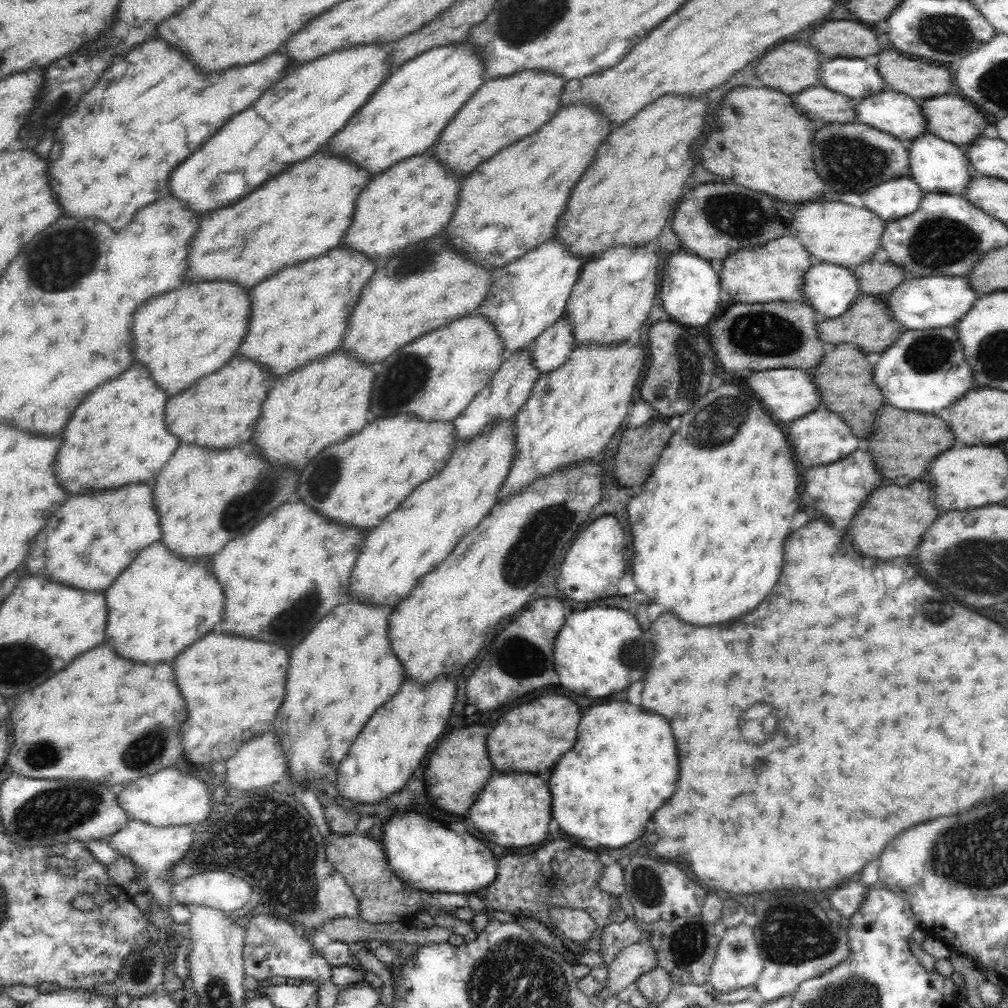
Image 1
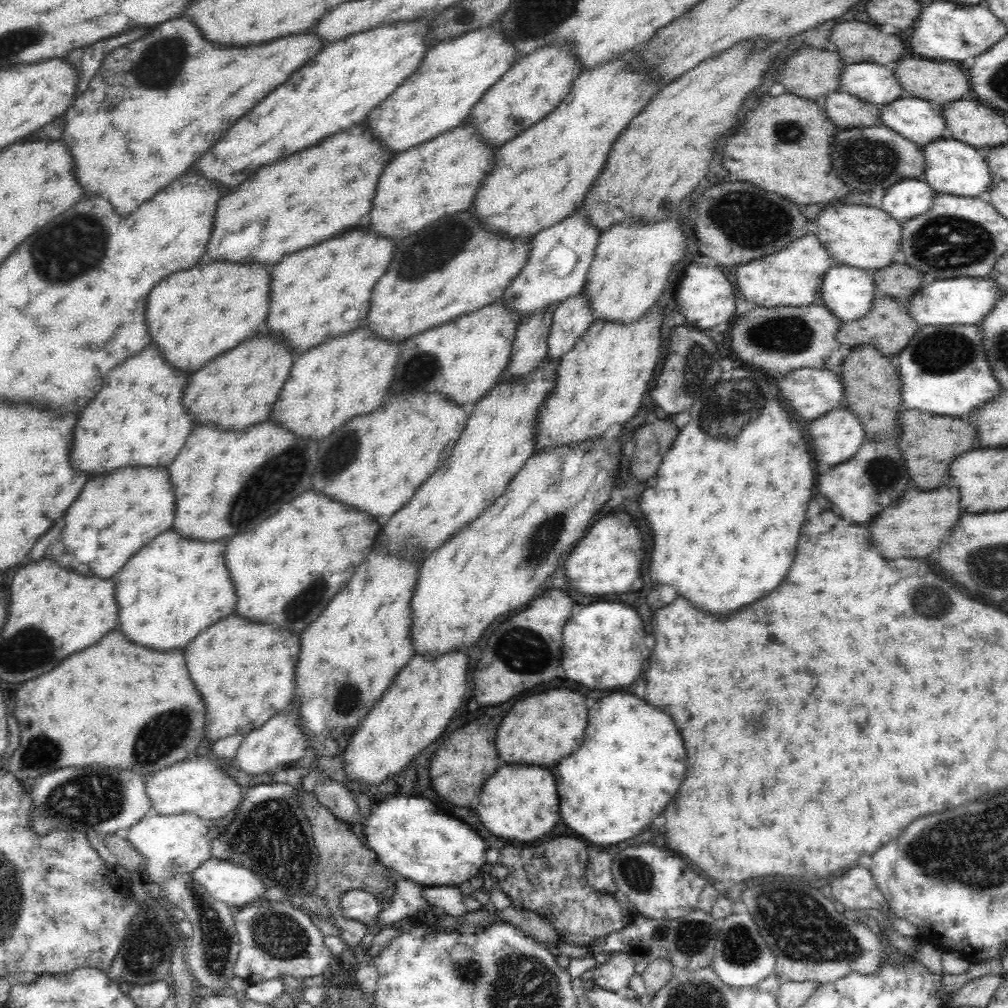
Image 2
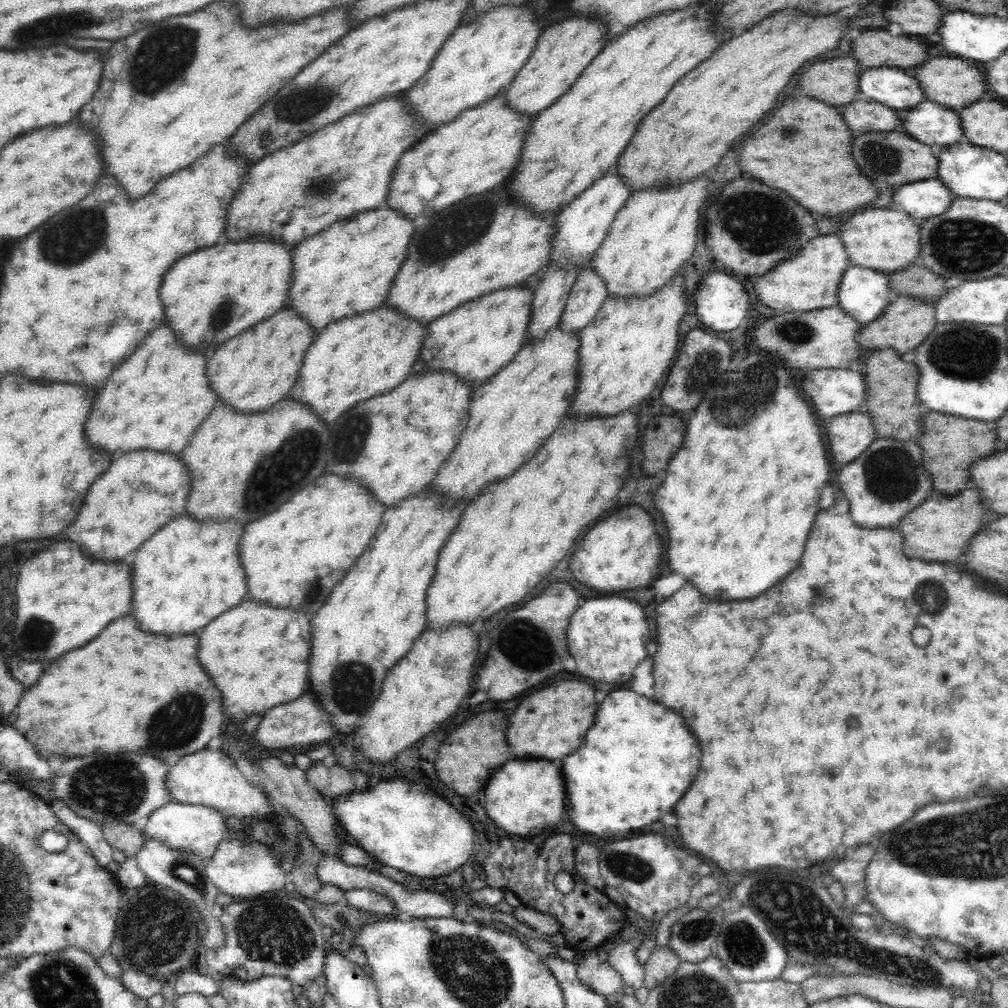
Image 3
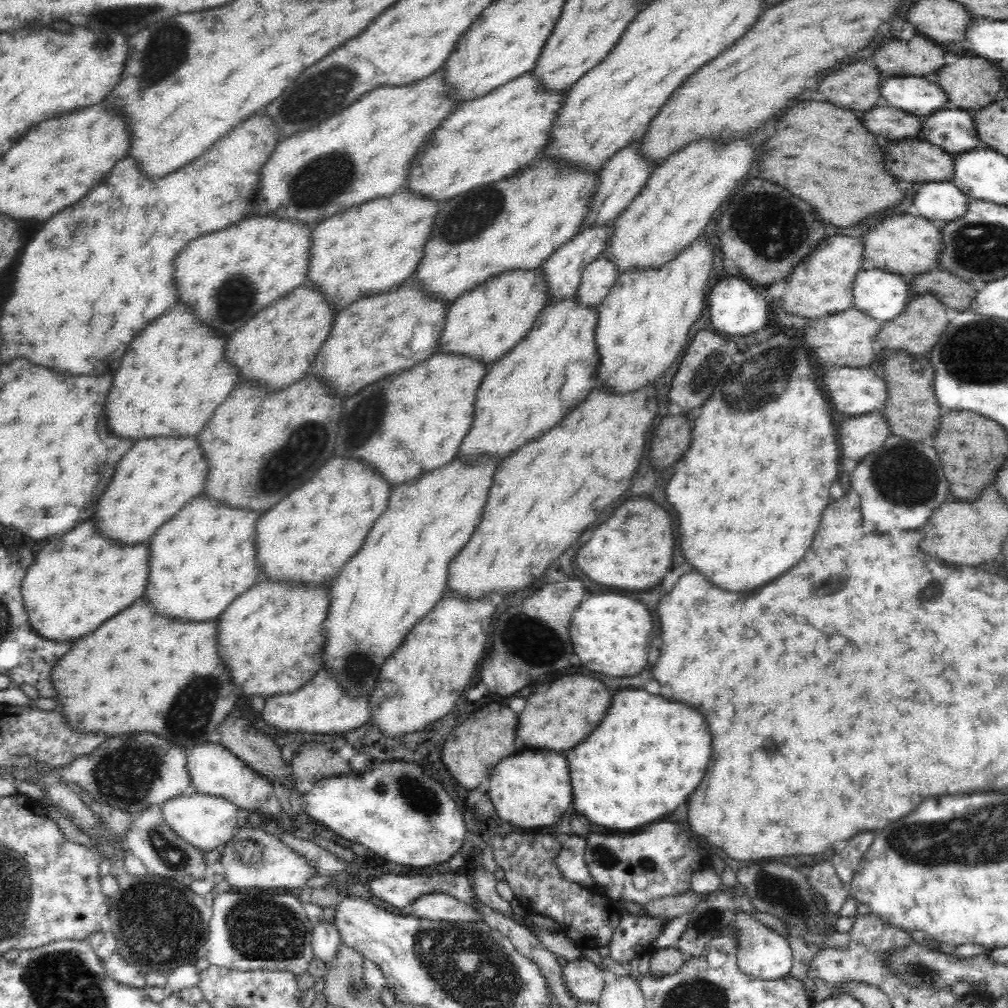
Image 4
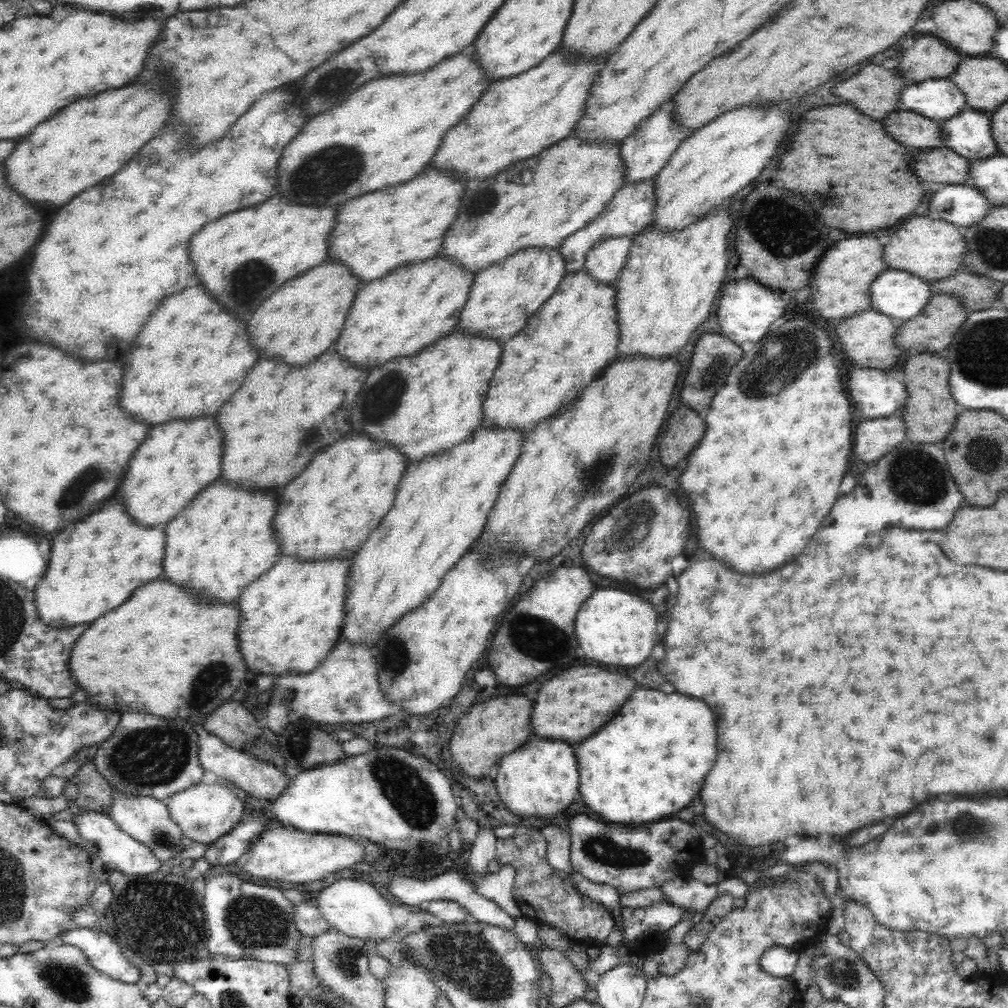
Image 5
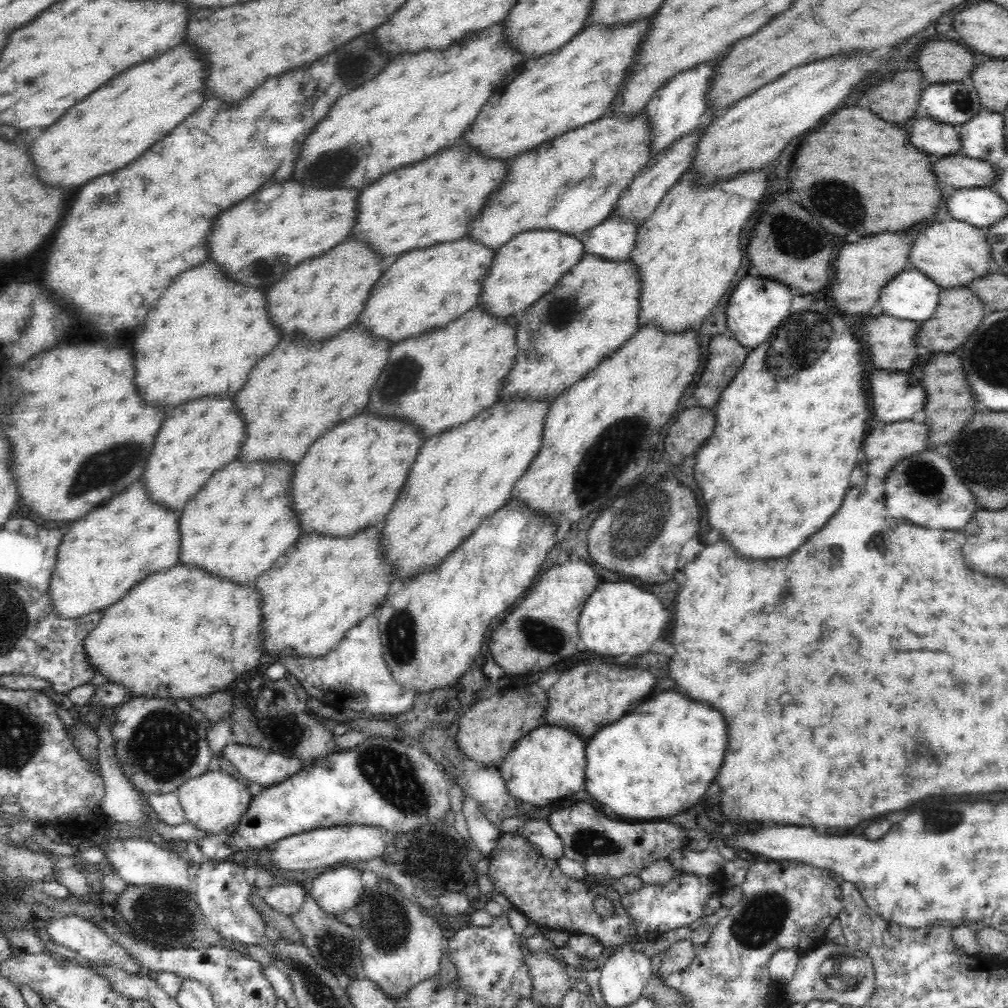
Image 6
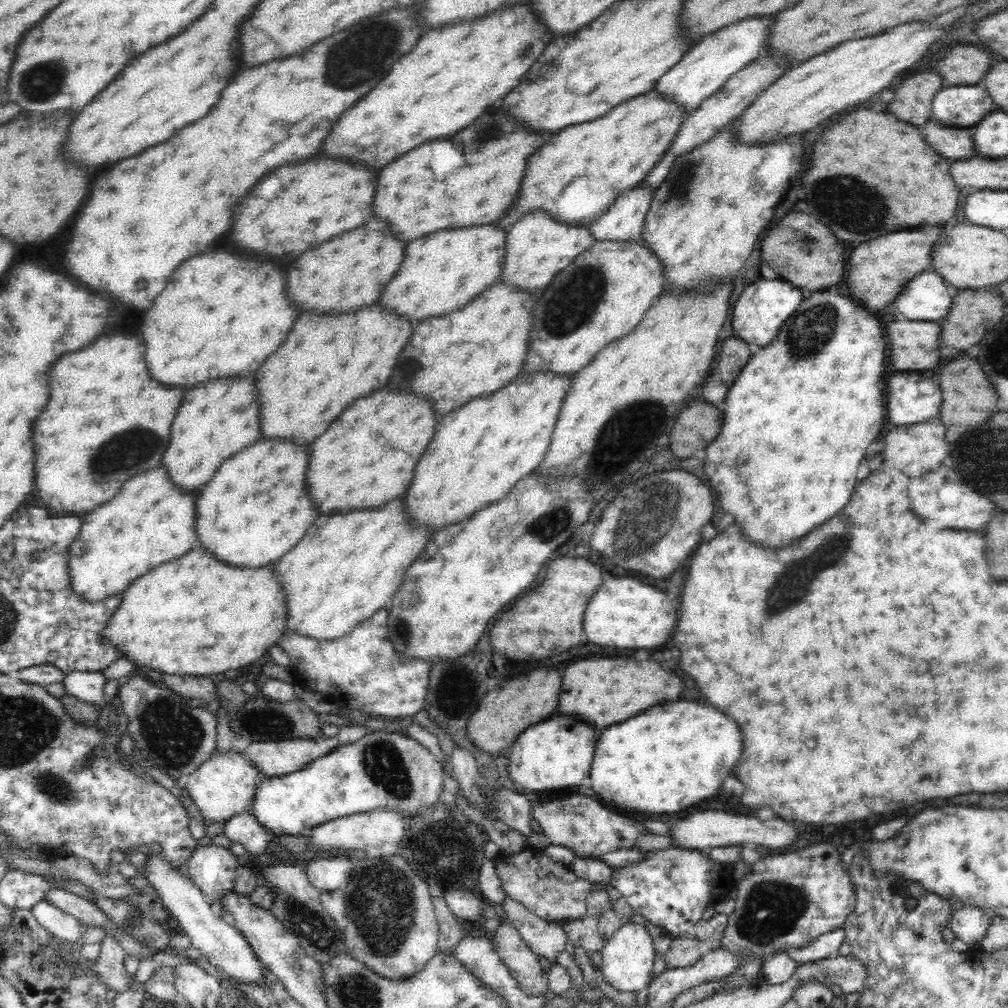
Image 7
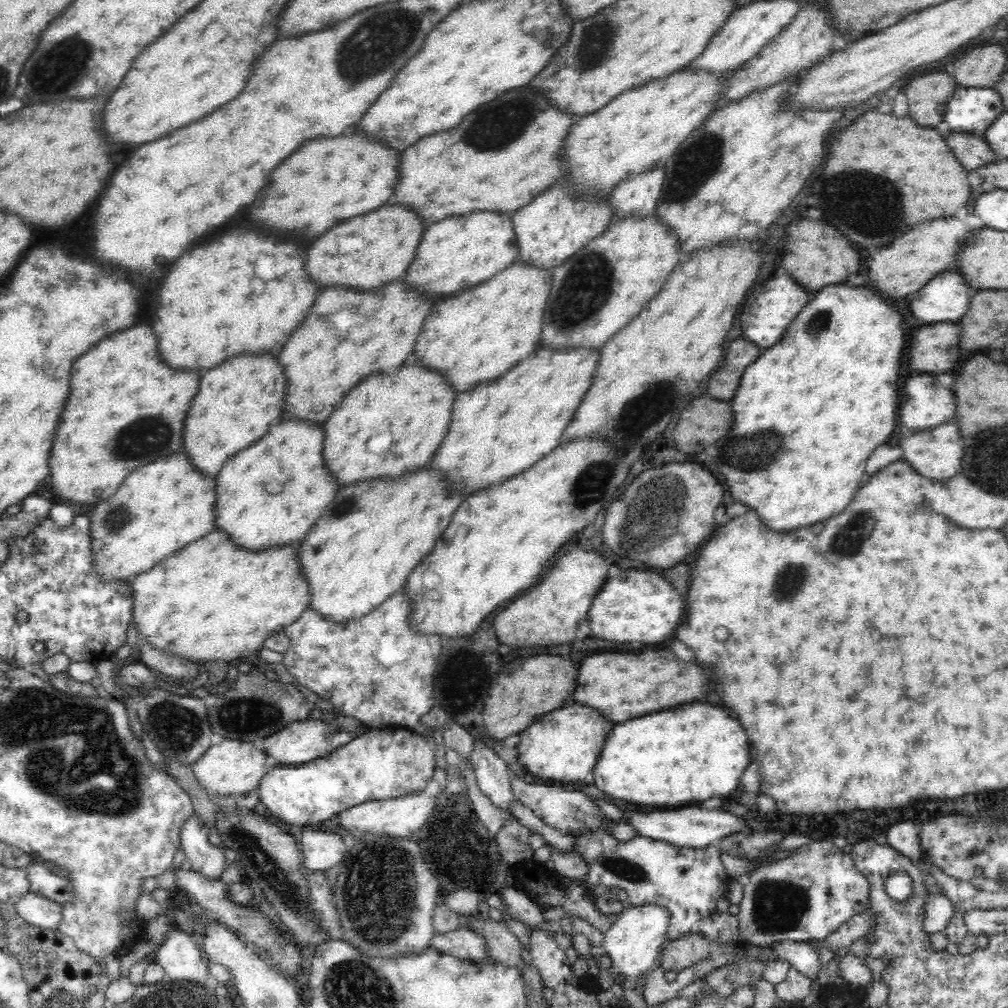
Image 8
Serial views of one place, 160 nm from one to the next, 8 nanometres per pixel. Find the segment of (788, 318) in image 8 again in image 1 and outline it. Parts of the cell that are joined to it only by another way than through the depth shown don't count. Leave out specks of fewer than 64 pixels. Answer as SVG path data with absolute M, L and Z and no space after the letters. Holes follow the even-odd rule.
M679 250L665 260L662 272L659 273L660 292L658 292L664 310L670 319L677 324L704 326L714 318L720 308L721 281L710 265L710 261L694 254Z

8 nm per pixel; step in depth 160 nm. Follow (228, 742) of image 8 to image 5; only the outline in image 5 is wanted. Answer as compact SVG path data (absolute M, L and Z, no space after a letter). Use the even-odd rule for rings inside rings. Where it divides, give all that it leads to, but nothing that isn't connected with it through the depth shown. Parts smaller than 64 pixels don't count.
M218 782L213 785L191 785L190 788L169 796L166 803L169 815L181 828L183 836L204 845L212 844L229 833L239 823L244 812L244 804L232 793L232 789Z

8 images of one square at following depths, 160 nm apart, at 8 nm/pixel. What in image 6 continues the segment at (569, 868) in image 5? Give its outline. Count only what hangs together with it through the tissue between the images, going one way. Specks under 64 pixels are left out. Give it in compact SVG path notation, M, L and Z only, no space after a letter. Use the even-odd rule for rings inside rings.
M530 819L518 831L541 852L543 857L557 862L565 856L562 840L545 821Z

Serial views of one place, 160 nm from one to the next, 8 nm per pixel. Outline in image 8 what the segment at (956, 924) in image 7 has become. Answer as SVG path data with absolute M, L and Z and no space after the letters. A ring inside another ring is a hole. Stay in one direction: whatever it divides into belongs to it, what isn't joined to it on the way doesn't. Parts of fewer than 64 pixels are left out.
M932 893L925 902L924 910L924 930L928 935L946 930L958 912L946 895Z

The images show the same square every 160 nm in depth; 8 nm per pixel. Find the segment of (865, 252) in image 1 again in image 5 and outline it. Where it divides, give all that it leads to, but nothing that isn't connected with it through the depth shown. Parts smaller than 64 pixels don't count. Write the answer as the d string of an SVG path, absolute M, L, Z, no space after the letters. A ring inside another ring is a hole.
M918 215L918 218L907 219L890 238L886 238L886 266L909 272L925 281L948 279L954 272L964 269L964 255L968 245L964 246L965 237L961 235L961 230L957 226L940 218L930 220L926 216L930 215Z

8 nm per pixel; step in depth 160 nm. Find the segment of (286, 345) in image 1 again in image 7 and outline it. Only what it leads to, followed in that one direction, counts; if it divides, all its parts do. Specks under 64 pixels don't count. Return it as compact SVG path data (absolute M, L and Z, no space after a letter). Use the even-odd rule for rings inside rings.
M490 108L456 136L462 136L466 166L456 170L452 178L436 180L432 176L430 144L422 144L380 170L378 192L374 194L374 216L386 220L388 227L394 228L394 234L398 232L406 242L442 229L490 225L501 219L517 200L529 158L544 144L540 134L522 132L520 124L500 108Z

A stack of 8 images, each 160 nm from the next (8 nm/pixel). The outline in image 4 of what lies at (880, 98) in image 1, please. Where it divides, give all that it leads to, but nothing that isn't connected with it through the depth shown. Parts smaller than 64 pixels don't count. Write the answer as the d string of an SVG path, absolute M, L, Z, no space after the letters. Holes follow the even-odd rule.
M942 107L934 115L919 117L921 137L944 149L951 156L981 146L971 112Z

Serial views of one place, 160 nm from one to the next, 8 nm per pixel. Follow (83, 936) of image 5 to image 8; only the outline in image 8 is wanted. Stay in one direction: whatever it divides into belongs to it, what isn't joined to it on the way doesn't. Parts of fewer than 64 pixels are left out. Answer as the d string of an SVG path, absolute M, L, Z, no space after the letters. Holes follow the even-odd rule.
M28 893L15 904L20 916L30 924L44 929L59 930L59 921L62 918L62 905L48 900L48 898Z

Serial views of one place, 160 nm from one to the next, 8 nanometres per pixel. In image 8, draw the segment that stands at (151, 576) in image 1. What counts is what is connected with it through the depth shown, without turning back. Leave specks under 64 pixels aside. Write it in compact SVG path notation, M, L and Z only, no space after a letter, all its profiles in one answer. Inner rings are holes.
M284 420L278 426L271 425L264 438L230 458L216 477L216 529L228 533L235 545L248 550L271 549L302 540L338 490L337 478L330 476L322 460L322 440L324 432L316 424Z

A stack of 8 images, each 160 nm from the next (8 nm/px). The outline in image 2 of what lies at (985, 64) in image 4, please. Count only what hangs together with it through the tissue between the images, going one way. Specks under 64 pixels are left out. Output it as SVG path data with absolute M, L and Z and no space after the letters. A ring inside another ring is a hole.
M902 56L891 65L891 69L905 94L929 101L935 107L954 103L955 100L972 98L966 74L960 70L960 66L954 66L952 62L931 61L915 56Z

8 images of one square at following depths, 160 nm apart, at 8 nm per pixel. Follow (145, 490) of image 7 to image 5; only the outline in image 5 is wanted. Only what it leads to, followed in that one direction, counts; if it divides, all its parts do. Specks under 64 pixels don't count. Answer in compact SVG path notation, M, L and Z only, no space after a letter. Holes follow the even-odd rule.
M120 497L109 500L104 508L101 505L92 516L68 526L52 540L46 572L34 590L34 607L38 616L55 629L92 624L98 617L124 604L138 588L161 577L164 551L165 531L162 527L134 524L125 509L125 501Z

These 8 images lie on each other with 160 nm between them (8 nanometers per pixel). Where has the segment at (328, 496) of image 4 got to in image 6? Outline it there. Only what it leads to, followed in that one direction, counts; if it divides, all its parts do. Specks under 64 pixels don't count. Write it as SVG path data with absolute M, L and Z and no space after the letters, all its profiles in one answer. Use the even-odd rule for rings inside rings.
M360 414L326 432L300 460L292 478L290 502L294 504L294 512L298 512L298 520L302 520L302 534L320 533L340 537L358 533L360 528L381 527L386 514L392 510L392 504L398 500L406 474L420 446L422 436L412 424L392 418L374 418L370 414Z

